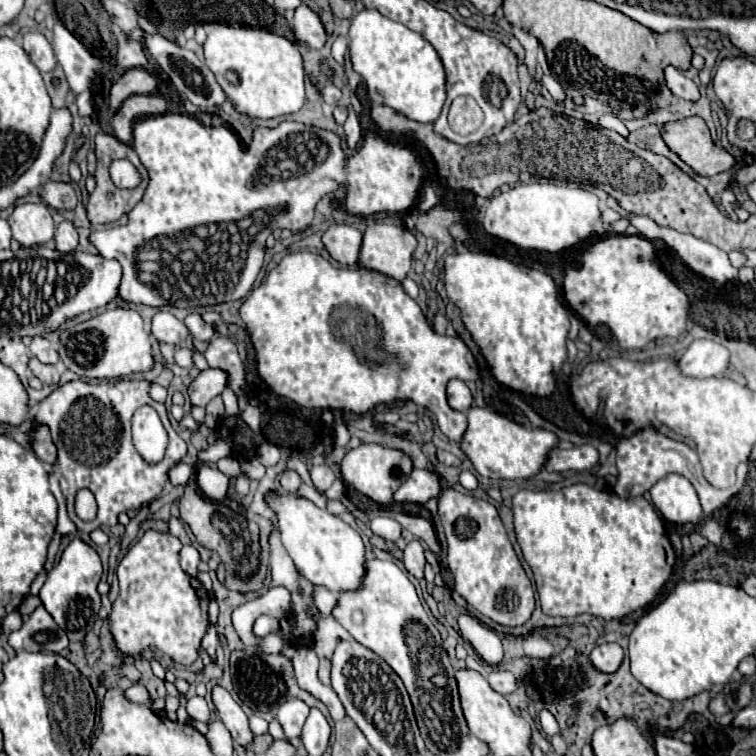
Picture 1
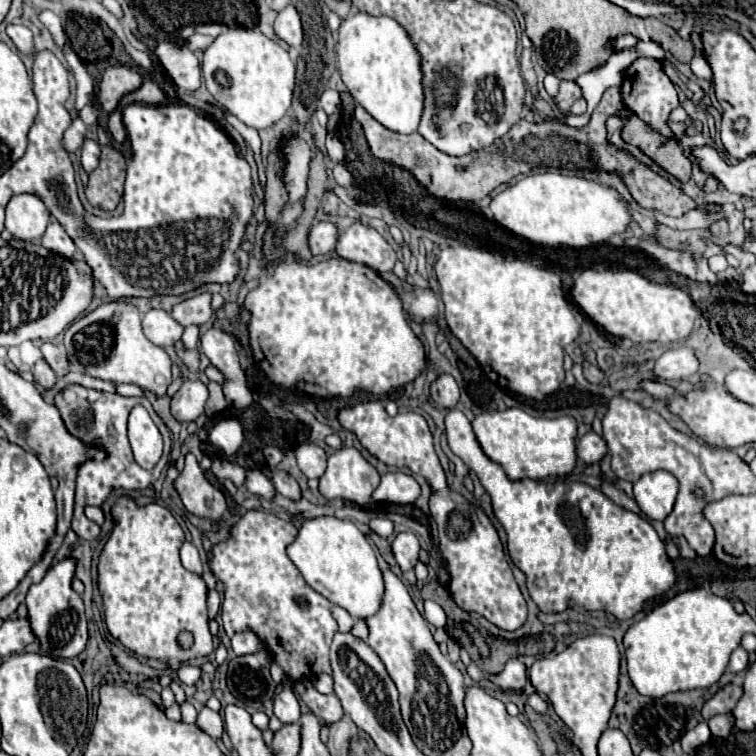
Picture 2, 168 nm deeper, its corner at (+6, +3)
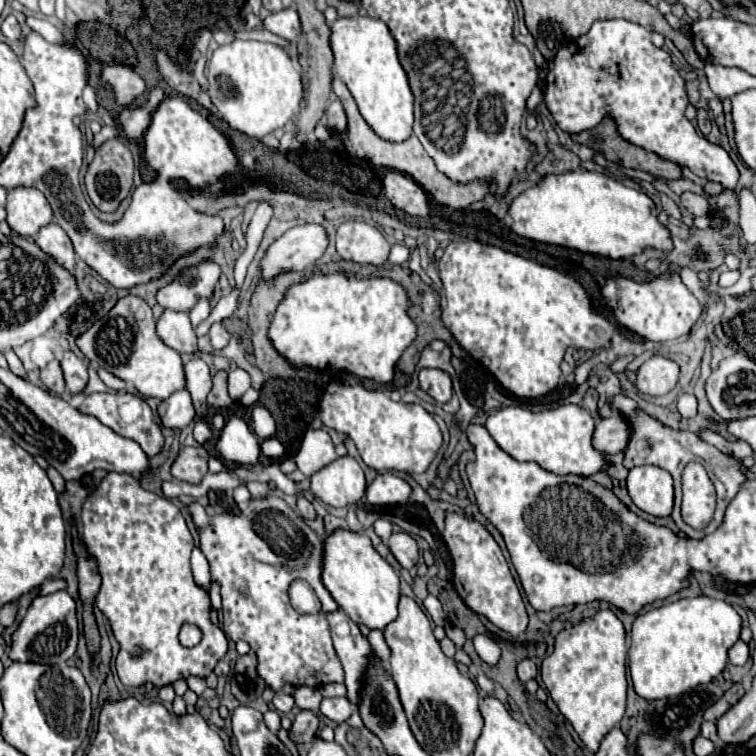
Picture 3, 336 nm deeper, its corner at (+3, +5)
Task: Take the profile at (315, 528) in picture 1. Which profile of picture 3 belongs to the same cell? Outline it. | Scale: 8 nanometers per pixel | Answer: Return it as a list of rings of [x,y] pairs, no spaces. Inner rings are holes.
[[[346,528],[328,532],[322,542],[322,584],[338,606],[356,622],[368,628],[384,630],[398,616],[400,578],[392,566],[374,550],[366,534],[358,534]]]

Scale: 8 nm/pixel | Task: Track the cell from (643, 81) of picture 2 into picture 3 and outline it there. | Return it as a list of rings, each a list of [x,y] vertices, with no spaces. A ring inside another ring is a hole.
[[[620,18],[594,22],[594,26],[590,28],[588,34],[584,34],[582,38],[576,38],[570,46],[562,48],[556,54],[556,60],[552,62],[552,68],[546,78],[546,94],[544,96],[546,96],[544,100],[550,108],[556,124],[564,132],[580,134],[584,130],[598,126],[606,114],[612,114],[618,124],[620,136],[626,138],[628,142],[642,146],[644,150],[656,152],[658,156],[672,160],[680,166],[688,166],[696,176],[718,182],[728,190],[734,190],[738,184],[740,172],[738,172],[734,160],[728,156],[728,152],[720,144],[708,142],[686,120],[684,110],[688,106],[688,96],[686,96],[684,78],[672,66],[668,52],[664,52],[662,48],[656,48],[650,42],[650,32],[636,22],[628,22],[628,20],[620,20]]]

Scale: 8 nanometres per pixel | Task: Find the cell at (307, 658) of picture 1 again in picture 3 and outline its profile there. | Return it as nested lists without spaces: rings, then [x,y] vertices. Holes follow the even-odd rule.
[[[322,698],[322,704],[320,704],[320,714],[324,714],[326,718],[330,718],[338,724],[348,720],[352,710],[354,708],[348,698]]]

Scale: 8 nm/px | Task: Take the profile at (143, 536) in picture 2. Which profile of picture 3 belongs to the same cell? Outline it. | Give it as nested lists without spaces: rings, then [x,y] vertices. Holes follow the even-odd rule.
[[[110,472],[88,496],[82,510],[82,544],[98,566],[102,578],[96,594],[96,606],[106,614],[114,638],[120,642],[116,670],[124,686],[140,686],[152,682],[154,686],[168,686],[178,678],[200,676],[206,678],[216,662],[224,658],[228,640],[224,632],[210,622],[210,596],[194,582],[190,570],[190,552],[194,548],[192,534],[180,510],[166,498],[144,490],[138,480],[128,474]],[[184,622],[196,624],[202,630],[202,642],[194,648],[184,648],[178,642],[178,630]]]

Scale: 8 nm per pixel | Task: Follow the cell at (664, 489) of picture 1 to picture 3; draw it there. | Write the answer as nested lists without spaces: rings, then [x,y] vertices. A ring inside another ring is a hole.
[[[658,466],[632,468],[626,488],[634,504],[652,516],[670,516],[674,504],[672,476]]]

